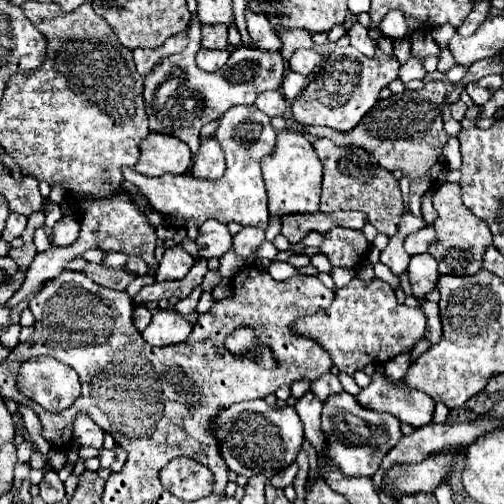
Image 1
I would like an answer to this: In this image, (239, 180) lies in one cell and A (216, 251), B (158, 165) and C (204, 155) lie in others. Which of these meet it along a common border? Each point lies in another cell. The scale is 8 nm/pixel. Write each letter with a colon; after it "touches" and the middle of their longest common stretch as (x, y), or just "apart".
A: touches (214, 219)
B: touches (157, 175)
C: touches (225, 163)

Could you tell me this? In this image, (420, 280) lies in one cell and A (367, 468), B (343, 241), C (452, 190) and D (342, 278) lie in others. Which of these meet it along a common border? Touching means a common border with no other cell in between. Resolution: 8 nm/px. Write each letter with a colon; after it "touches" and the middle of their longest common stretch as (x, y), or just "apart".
A: apart
B: apart
C: touches (436, 261)
D: apart

